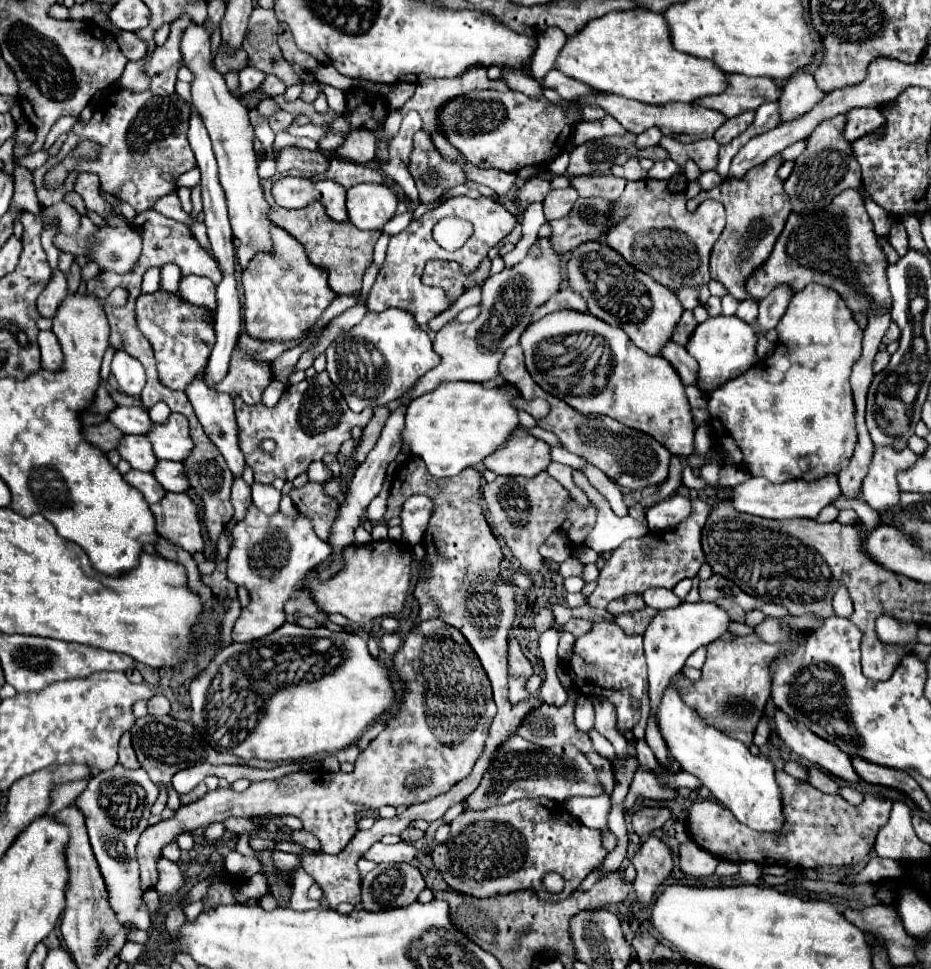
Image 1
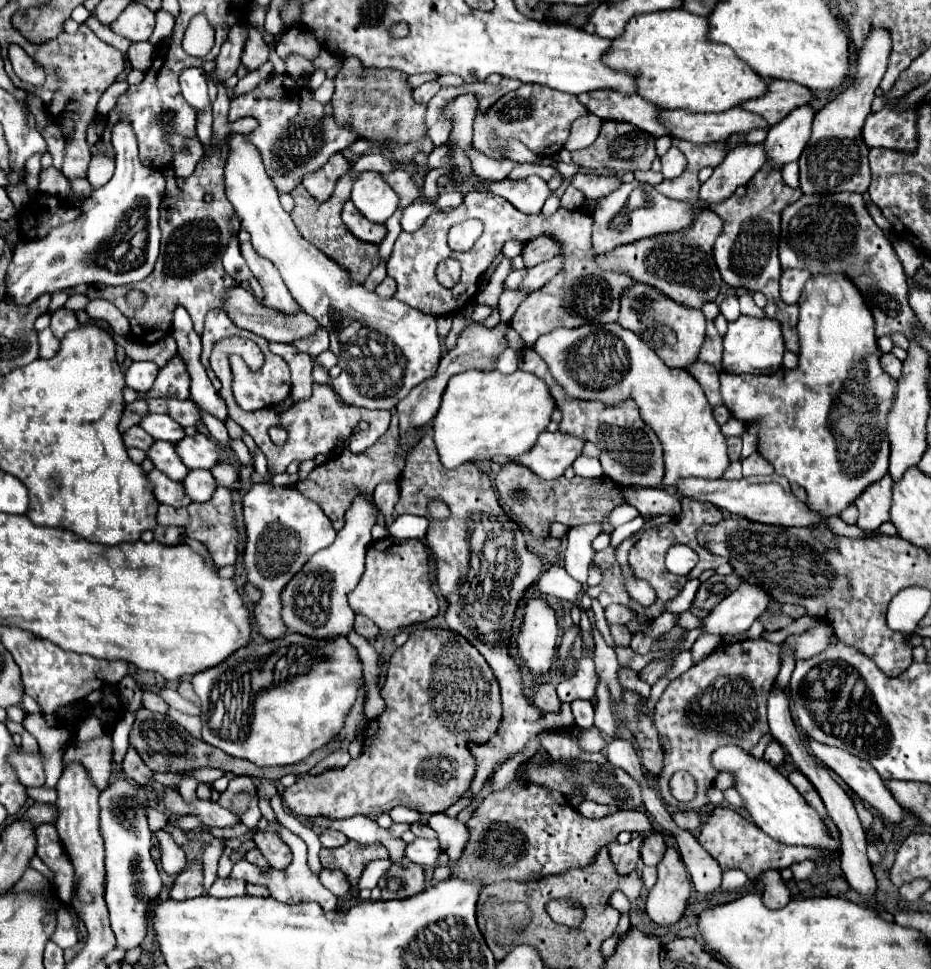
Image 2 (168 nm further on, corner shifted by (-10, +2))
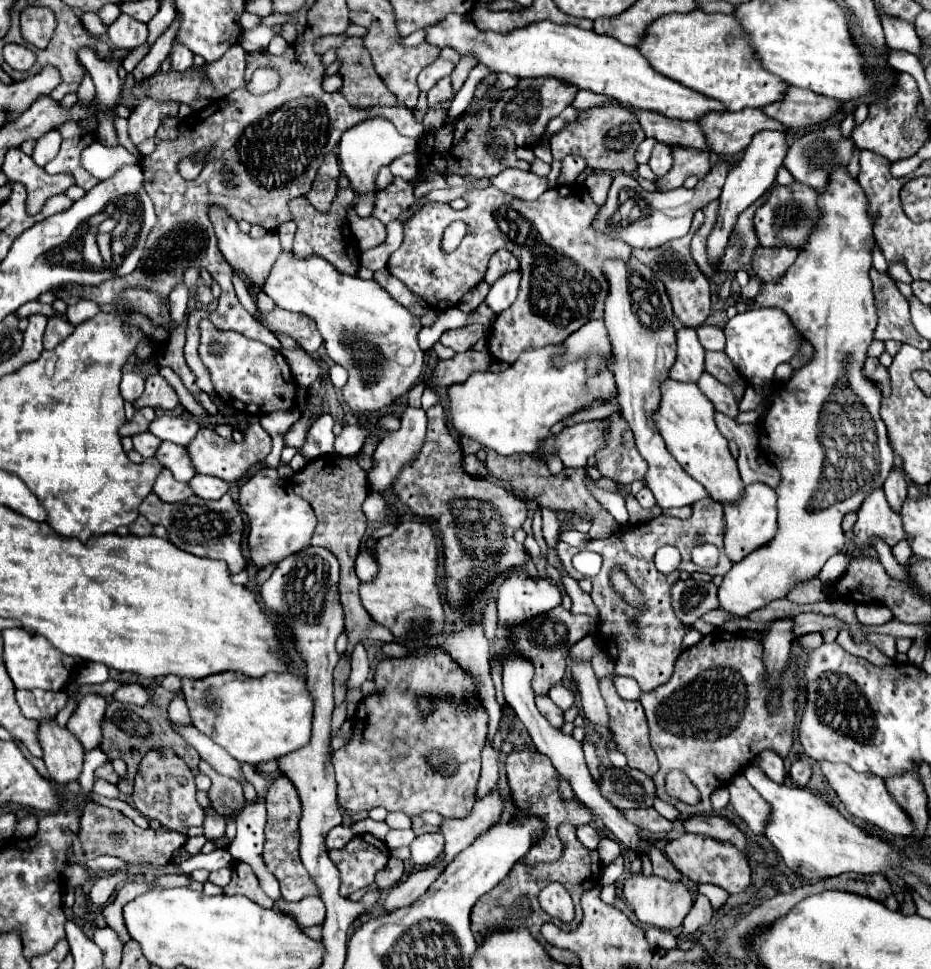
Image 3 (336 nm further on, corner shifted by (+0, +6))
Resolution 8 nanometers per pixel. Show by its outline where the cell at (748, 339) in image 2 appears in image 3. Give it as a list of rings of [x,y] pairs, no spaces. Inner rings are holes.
[[[729,305],[727,315],[733,317],[725,325],[725,353],[733,361],[735,369],[741,377],[745,377],[751,385],[761,387],[773,381],[775,367],[779,363],[787,363],[791,355],[799,347],[799,331],[793,327],[789,315],[783,309],[775,307],[753,307],[745,313],[737,313],[735,305]]]

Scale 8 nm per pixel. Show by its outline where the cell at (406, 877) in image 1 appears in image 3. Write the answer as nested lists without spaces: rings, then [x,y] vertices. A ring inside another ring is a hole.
[[[391,857],[389,863],[387,863],[387,867],[381,869],[381,871],[375,875],[375,883],[377,883],[379,891],[389,891],[389,889],[393,889],[395,885],[399,885],[401,879],[403,879],[403,873],[405,873],[405,871],[403,871],[403,861]]]

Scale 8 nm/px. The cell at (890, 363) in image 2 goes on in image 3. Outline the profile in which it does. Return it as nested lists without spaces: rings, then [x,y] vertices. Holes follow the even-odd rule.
[[[867,357],[867,361],[865,361],[865,375],[881,387],[883,397],[891,395],[891,379],[889,379],[889,371],[887,371],[887,367],[883,367],[883,365],[879,363],[877,357]]]

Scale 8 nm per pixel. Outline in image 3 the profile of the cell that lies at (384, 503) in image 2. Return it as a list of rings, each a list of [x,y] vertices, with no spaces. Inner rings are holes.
[[[407,407],[405,415],[401,417],[401,427],[397,431],[387,431],[383,433],[377,451],[373,453],[373,467],[369,471],[369,483],[371,483],[371,491],[377,493],[385,493],[393,481],[401,475],[401,471],[411,465],[415,461],[415,457],[419,455],[419,447],[423,445],[423,437],[425,437],[425,425],[427,425],[427,417],[423,409],[413,409]]]

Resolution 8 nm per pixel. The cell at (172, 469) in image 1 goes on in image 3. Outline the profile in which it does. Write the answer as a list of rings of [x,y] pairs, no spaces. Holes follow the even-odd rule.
[[[195,475],[191,481],[189,481],[189,487],[191,491],[201,497],[201,499],[219,499],[227,493],[227,481],[223,479],[215,479],[211,475]]]

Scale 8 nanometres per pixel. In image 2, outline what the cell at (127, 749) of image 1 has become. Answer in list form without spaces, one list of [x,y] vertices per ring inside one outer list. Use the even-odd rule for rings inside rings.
[[[129,747],[123,763],[121,763],[121,773],[125,779],[131,779],[131,783],[137,783],[137,785],[145,785],[151,781],[151,769],[145,767],[145,763],[139,759],[137,751],[133,747]]]

